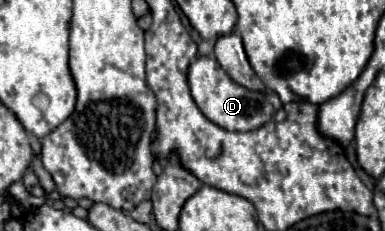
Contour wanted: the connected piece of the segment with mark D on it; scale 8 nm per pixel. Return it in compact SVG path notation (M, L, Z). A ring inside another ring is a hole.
M198 56L198 60L194 60L190 64L188 84L190 84L192 98L198 104L198 108L202 110L202 114L208 120L212 120L214 124L218 124L220 128L226 128L226 130L246 132L246 130L260 128L262 124L270 122L274 118L274 114L282 108L280 98L272 90L268 90L268 94L266 94L266 92L254 92L254 90L248 90L248 88L236 84L220 68L220 64L214 58Z

